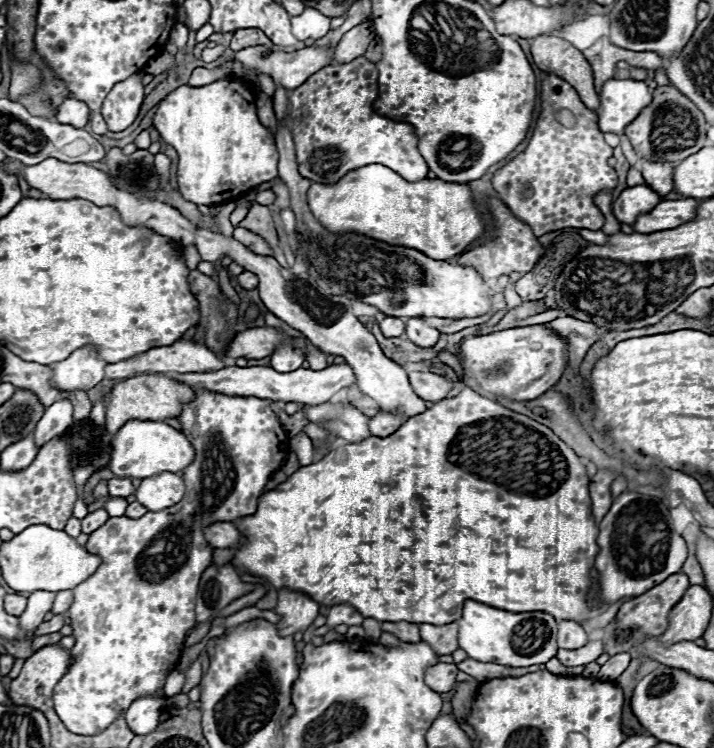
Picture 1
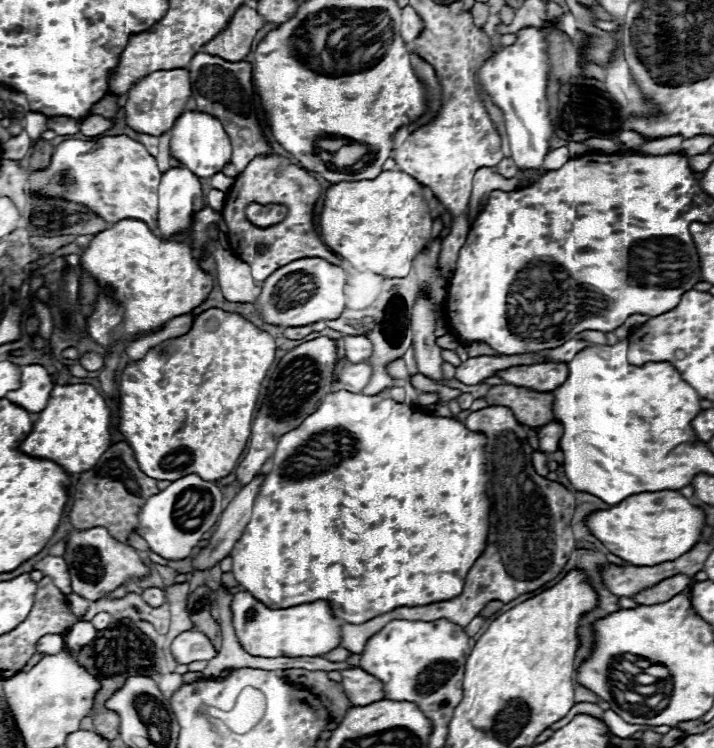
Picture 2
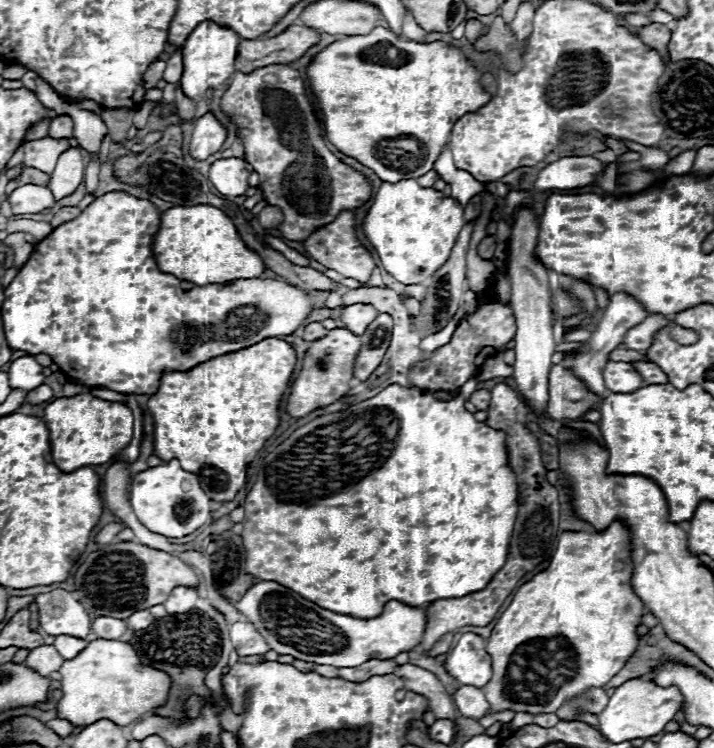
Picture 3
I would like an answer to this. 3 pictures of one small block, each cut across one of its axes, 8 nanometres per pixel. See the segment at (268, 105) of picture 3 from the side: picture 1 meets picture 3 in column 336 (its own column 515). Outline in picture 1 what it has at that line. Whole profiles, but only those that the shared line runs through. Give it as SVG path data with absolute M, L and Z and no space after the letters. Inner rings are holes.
M550 74L542 80L540 98L542 114L536 122L528 148L494 174L492 186L516 218L526 222L536 236L562 228L600 230L604 226L604 214L594 204L594 198L602 190L612 192L618 184L614 168L606 164L614 148L604 142L602 132L598 130L596 112L582 104L576 90L568 82ZM560 110L574 112L578 124L574 128L564 128L554 118Z

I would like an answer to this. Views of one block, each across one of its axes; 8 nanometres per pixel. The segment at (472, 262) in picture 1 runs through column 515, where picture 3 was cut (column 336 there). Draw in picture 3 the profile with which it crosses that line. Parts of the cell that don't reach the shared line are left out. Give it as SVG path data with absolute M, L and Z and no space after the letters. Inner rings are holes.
M344 210L340 212L330 224L326 224L324 228L314 230L304 242L304 250L308 252L308 256L316 262L320 262L326 268L336 270L338 274L342 274L344 278L354 278L358 282L368 282L372 276L372 270L376 268L374 258L370 256L370 252L358 242L356 238L356 228L354 228L354 212L352 210Z

